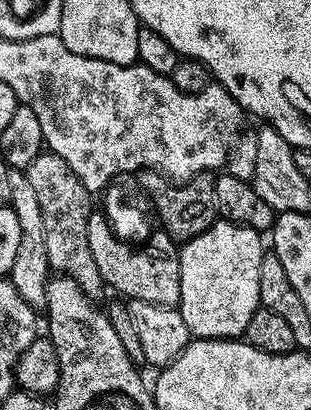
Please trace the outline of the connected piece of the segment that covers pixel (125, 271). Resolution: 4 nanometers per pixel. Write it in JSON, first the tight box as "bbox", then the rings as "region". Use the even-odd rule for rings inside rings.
{"bbox":[84,210,180,305],"region":[[[93,210],[88,215],[88,228],[84,231],[86,251],[92,254],[92,263],[96,271],[125,299],[137,299],[147,303],[163,303],[172,305],[180,297],[180,271],[162,271],[148,263],[142,257],[143,246],[133,245],[131,242],[120,240],[112,230],[113,224],[106,218],[103,210]],[[122,251],[126,251],[126,263],[122,263]]]}

